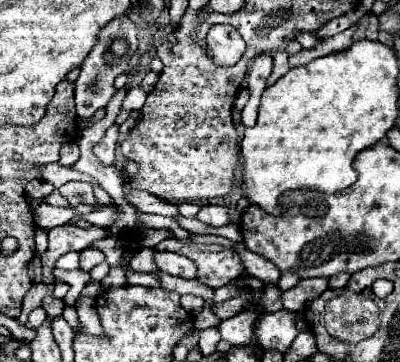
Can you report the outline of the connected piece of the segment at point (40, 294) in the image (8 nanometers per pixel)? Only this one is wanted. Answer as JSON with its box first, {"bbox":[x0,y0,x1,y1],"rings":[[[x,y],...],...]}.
{"bbox":[18,279,56,323],"rings":[[[52,279],[52,283],[34,283],[32,285],[32,289],[26,293],[26,297],[24,297],[24,305],[22,305],[22,313],[20,313],[20,317],[18,317],[18,323],[26,323],[28,321],[28,315],[30,315],[30,311],[34,309],[34,307],[40,307],[42,305],[42,299],[46,297],[46,293],[50,291],[50,289],[54,289],[54,285],[56,285],[56,279]]]}

